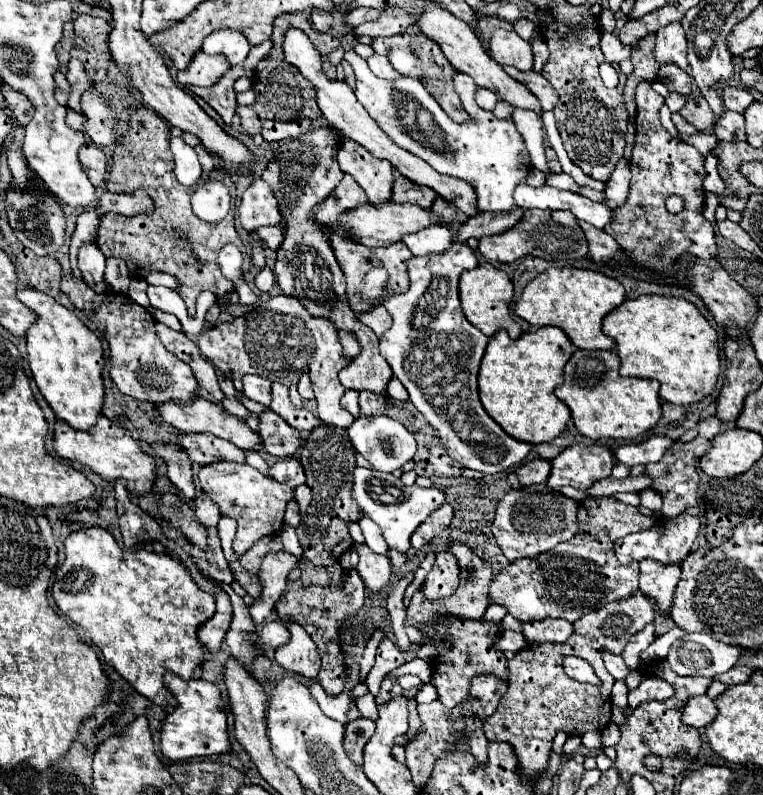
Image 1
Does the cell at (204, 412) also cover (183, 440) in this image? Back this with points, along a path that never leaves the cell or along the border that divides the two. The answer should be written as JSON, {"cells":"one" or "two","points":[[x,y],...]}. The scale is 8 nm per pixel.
{"cells":"two","points":[[182,433],[212,434],[244,450]]}

